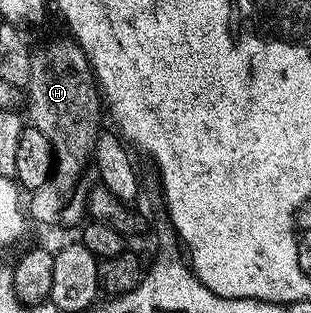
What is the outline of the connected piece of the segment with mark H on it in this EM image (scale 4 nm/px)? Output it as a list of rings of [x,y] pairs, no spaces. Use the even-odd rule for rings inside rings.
[[[66,38],[47,39],[31,47],[31,79],[25,88],[26,114],[30,126],[45,133],[53,156],[51,176],[45,185],[41,185],[41,189],[29,195],[30,218],[47,227],[67,227],[75,222],[78,224],[84,218],[87,197],[97,183],[95,146],[101,134],[101,92],[91,62],[81,45],[74,38]]]

